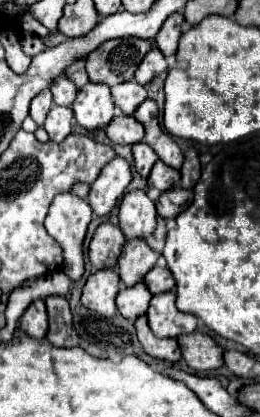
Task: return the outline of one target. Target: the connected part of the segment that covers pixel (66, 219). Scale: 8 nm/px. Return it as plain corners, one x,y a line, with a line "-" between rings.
72,192
58,194
50,212
44,220
50,236
64,250
64,272
72,282
78,282
84,274
84,236
90,224
92,212
86,200
74,196

